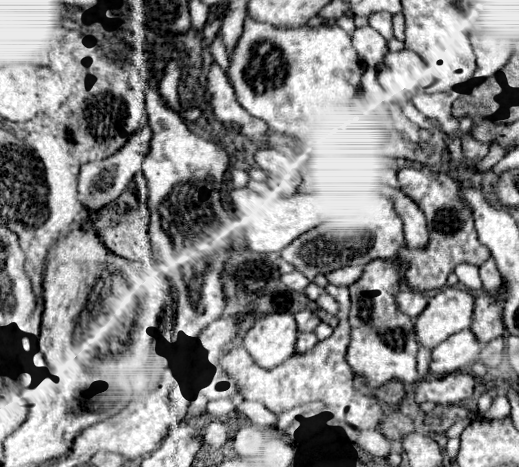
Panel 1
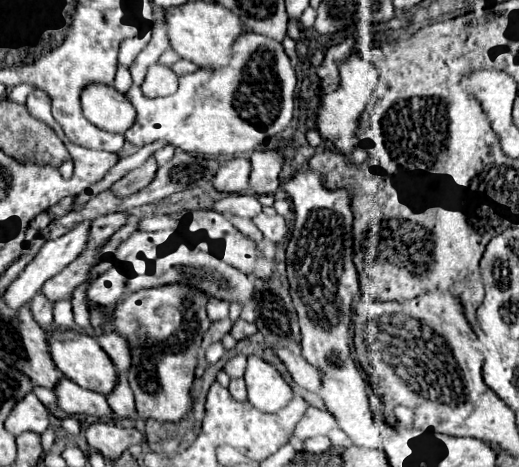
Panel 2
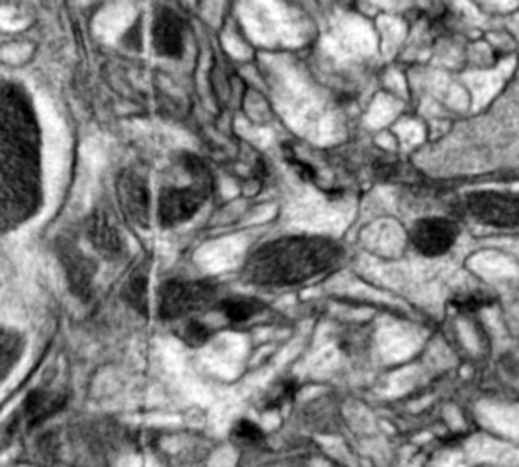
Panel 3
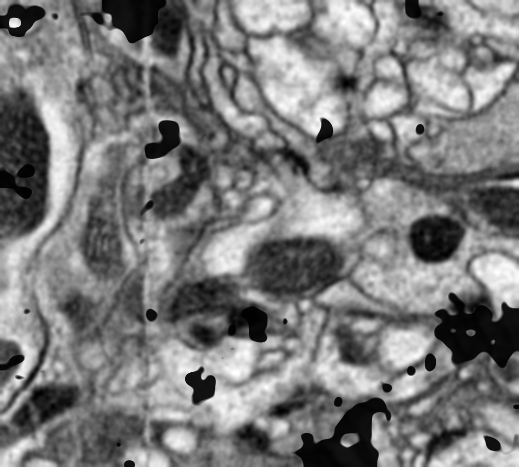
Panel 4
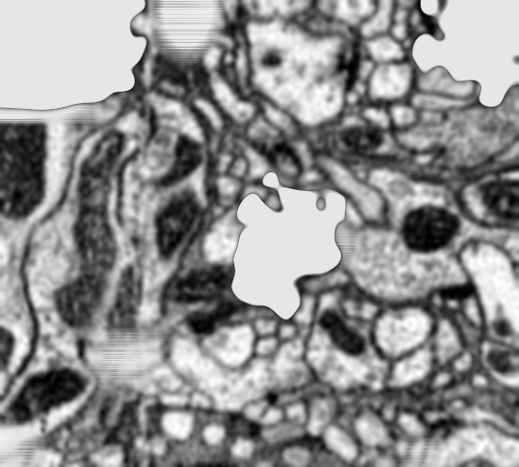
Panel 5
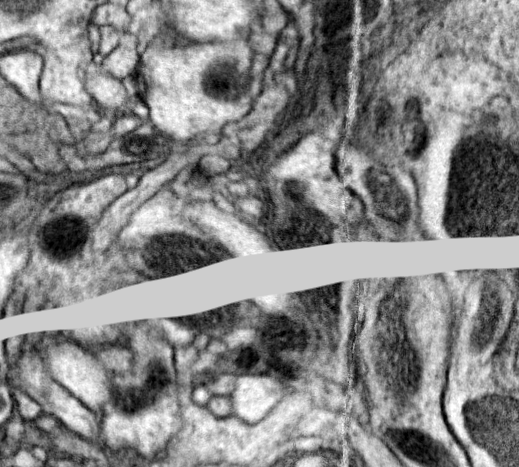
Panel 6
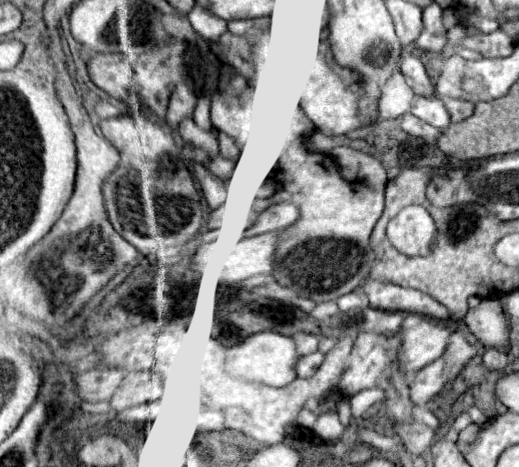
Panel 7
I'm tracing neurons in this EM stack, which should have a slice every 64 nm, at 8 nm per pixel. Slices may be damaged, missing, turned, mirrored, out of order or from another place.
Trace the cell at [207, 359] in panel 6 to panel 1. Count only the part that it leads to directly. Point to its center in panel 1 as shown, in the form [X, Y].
[328, 303]

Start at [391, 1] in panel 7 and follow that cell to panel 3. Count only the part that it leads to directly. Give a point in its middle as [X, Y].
[394, 29]

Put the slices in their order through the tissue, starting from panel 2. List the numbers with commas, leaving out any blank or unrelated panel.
2, 1, 6, 5, 4, 3, 7

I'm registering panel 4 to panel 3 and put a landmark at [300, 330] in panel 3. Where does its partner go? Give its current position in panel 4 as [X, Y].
[302, 342]

